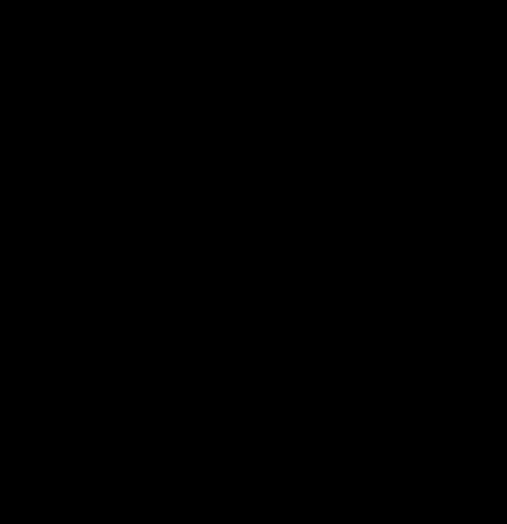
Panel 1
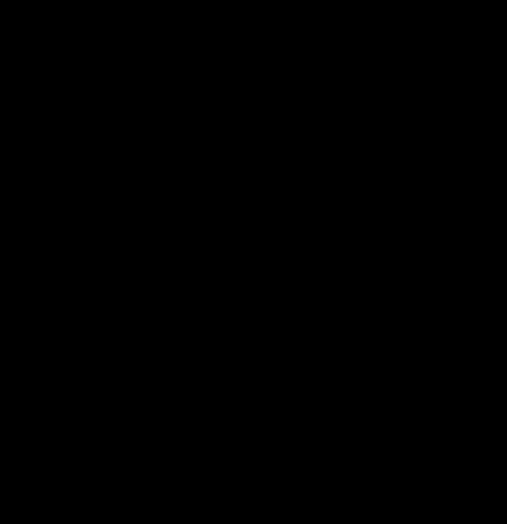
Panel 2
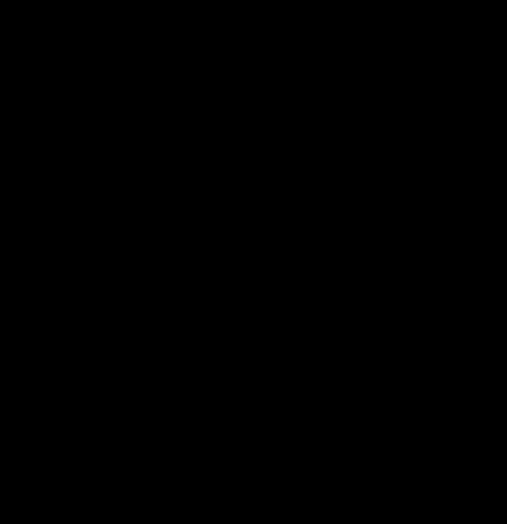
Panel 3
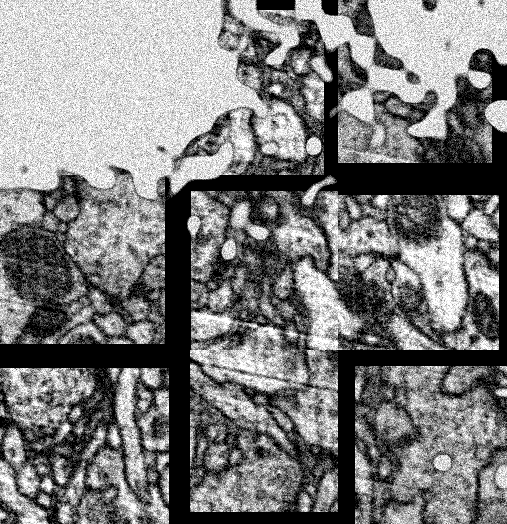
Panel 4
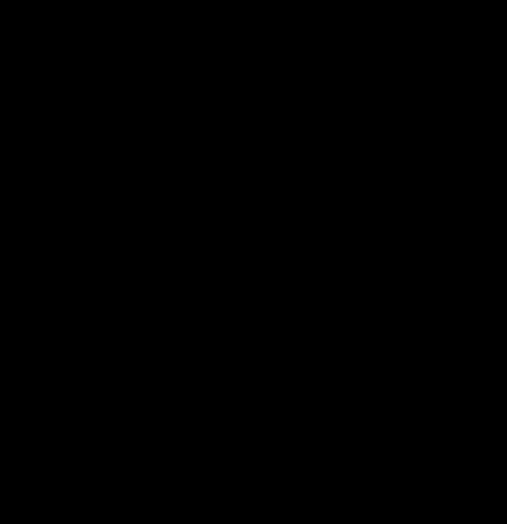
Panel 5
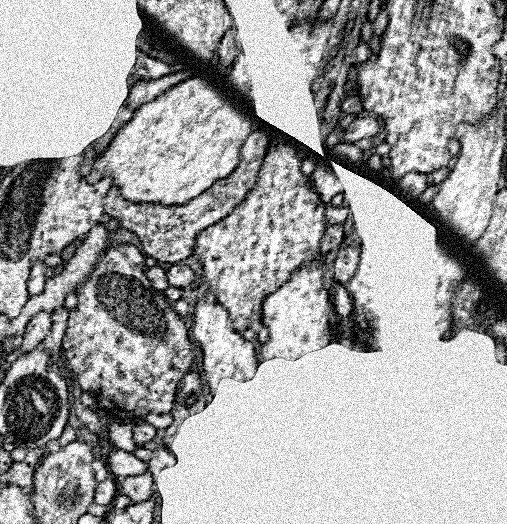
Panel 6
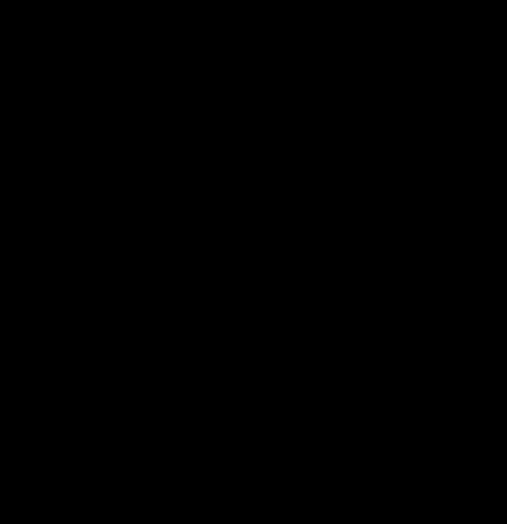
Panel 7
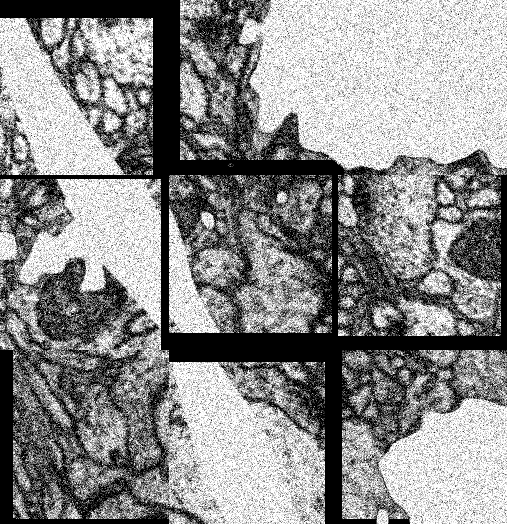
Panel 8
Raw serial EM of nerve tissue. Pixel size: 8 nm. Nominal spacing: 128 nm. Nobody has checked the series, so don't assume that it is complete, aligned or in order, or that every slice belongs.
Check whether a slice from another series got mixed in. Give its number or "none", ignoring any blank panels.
none

